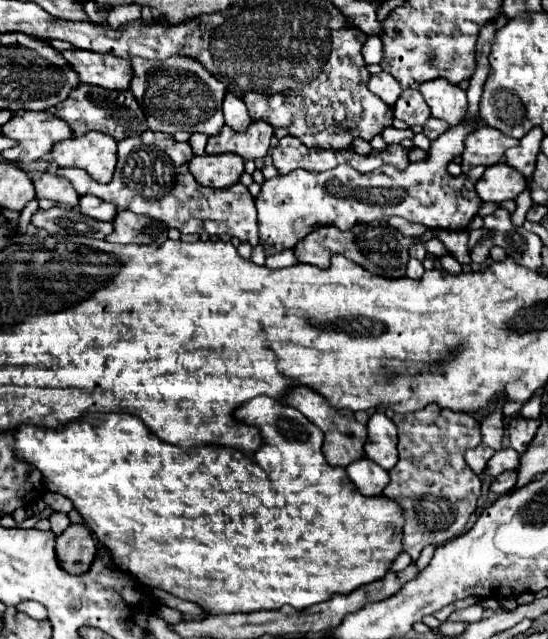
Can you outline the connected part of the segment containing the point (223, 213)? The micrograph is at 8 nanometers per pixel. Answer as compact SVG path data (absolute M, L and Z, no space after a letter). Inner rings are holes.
M147 130L143 136L123 140L117 154L117 170L109 184L91 180L81 168L57 168L55 174L67 178L81 196L93 194L101 200L111 200L113 204L119 204L119 210L153 216L169 228L177 228L181 234L229 234L241 242L249 242L253 248L259 244L257 210L249 190L239 182L223 190L201 186L187 168L187 160L193 158L193 150L187 142L177 142L171 134ZM167 160L173 164L173 184L169 184L171 168Z

